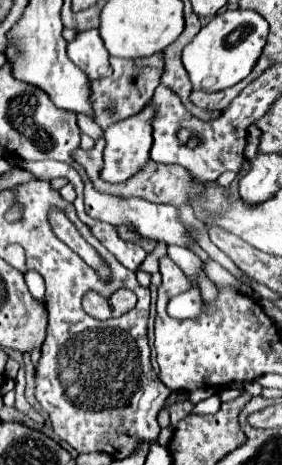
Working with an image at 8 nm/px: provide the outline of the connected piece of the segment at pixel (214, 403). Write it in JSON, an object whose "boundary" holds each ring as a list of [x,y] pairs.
{"boundary":[[[213,395],[213,397],[209,397],[209,399],[201,401],[201,403],[197,403],[191,413],[193,413],[193,415],[213,415],[219,407],[221,407],[221,401],[219,401],[217,395]]]}

